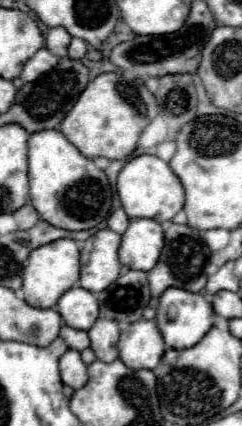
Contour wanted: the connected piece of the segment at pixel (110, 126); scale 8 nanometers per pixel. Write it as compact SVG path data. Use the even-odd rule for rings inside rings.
M108 72L96 76L86 86L74 108L62 120L60 132L88 158L104 156L108 160L124 160L136 150L142 130L156 114L156 98L148 92L142 80L126 80L118 72Z

